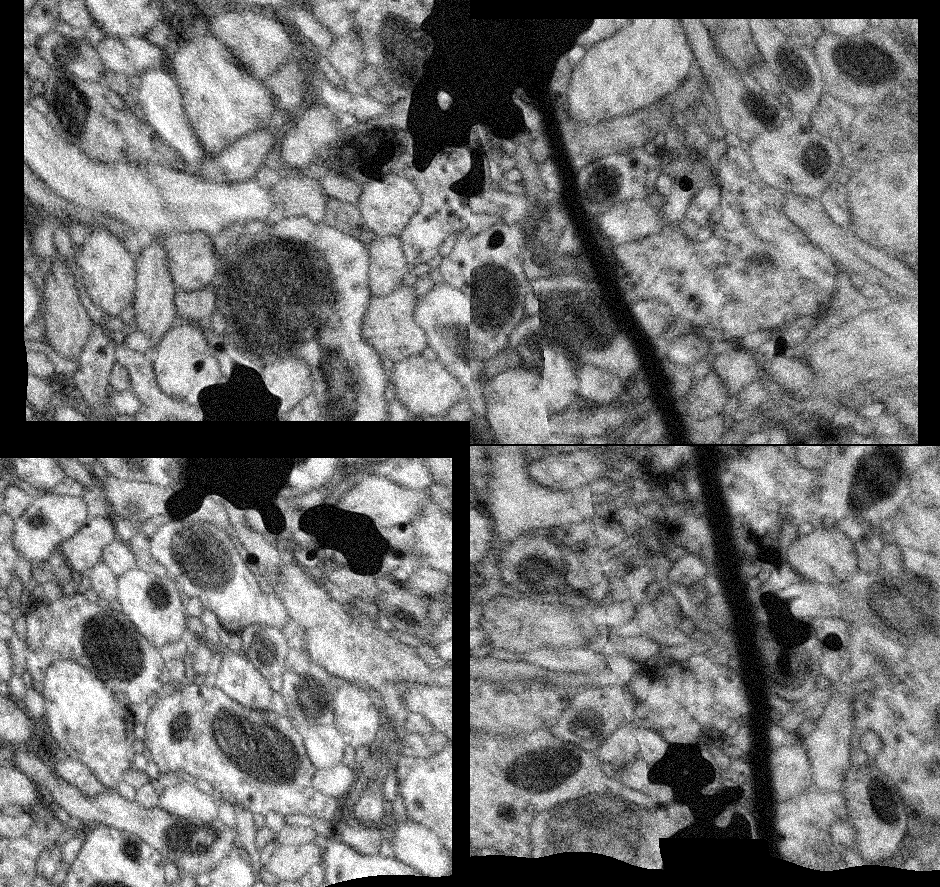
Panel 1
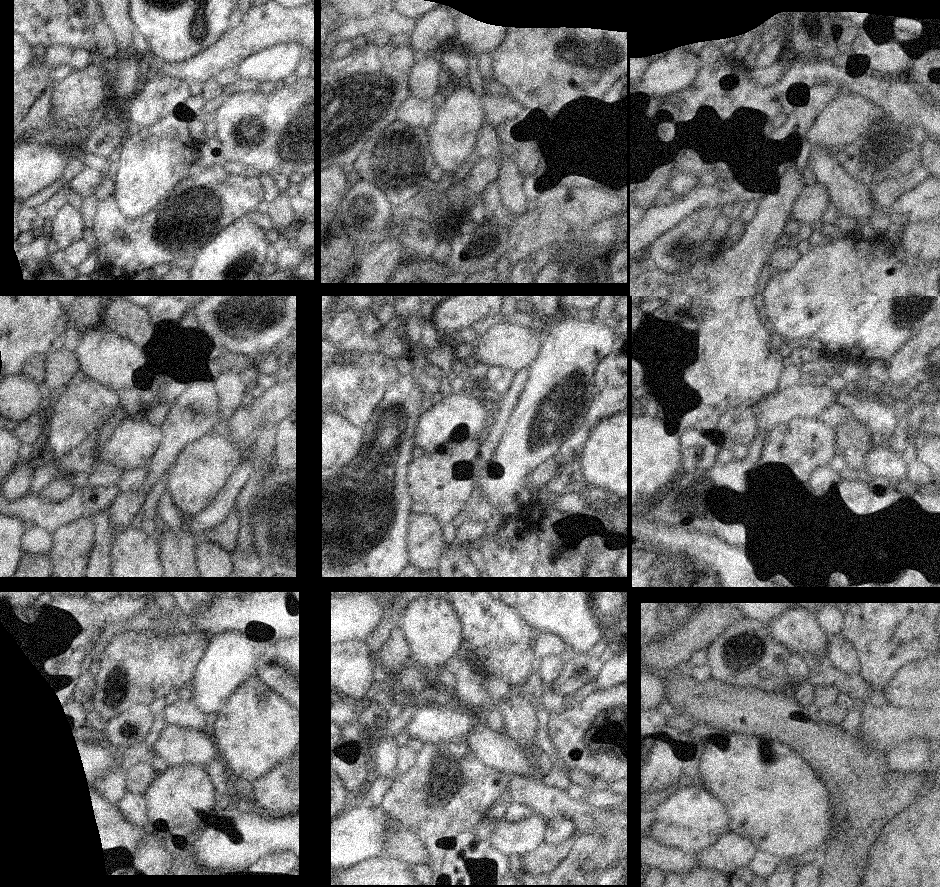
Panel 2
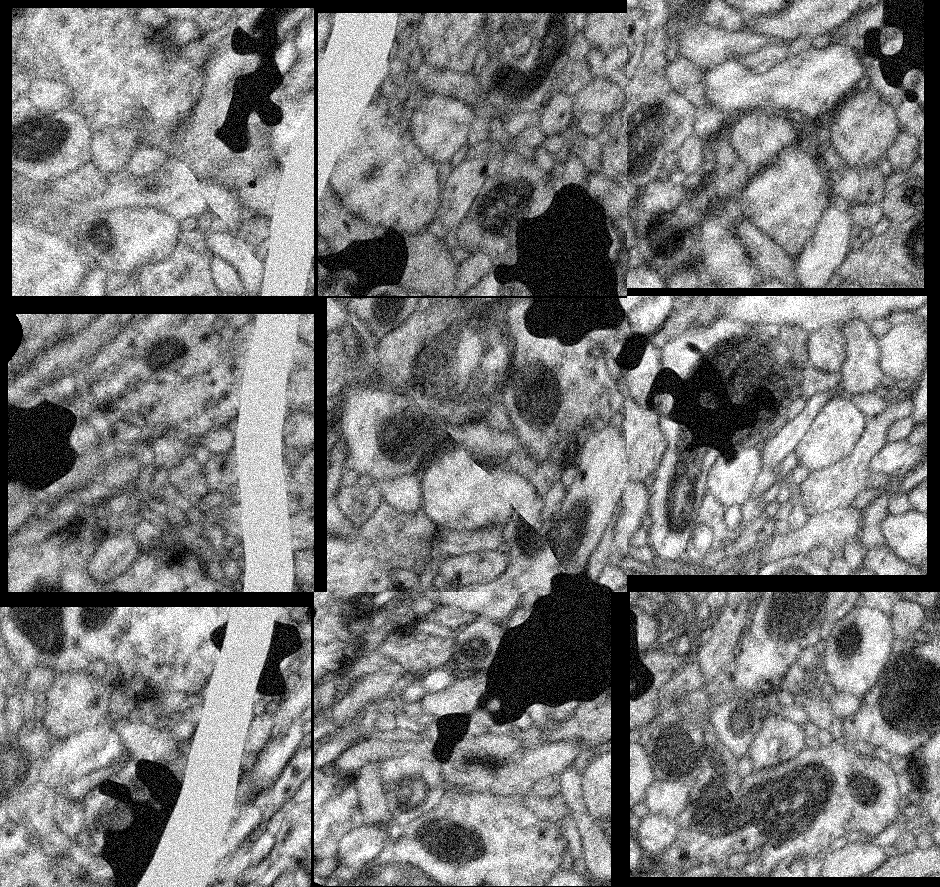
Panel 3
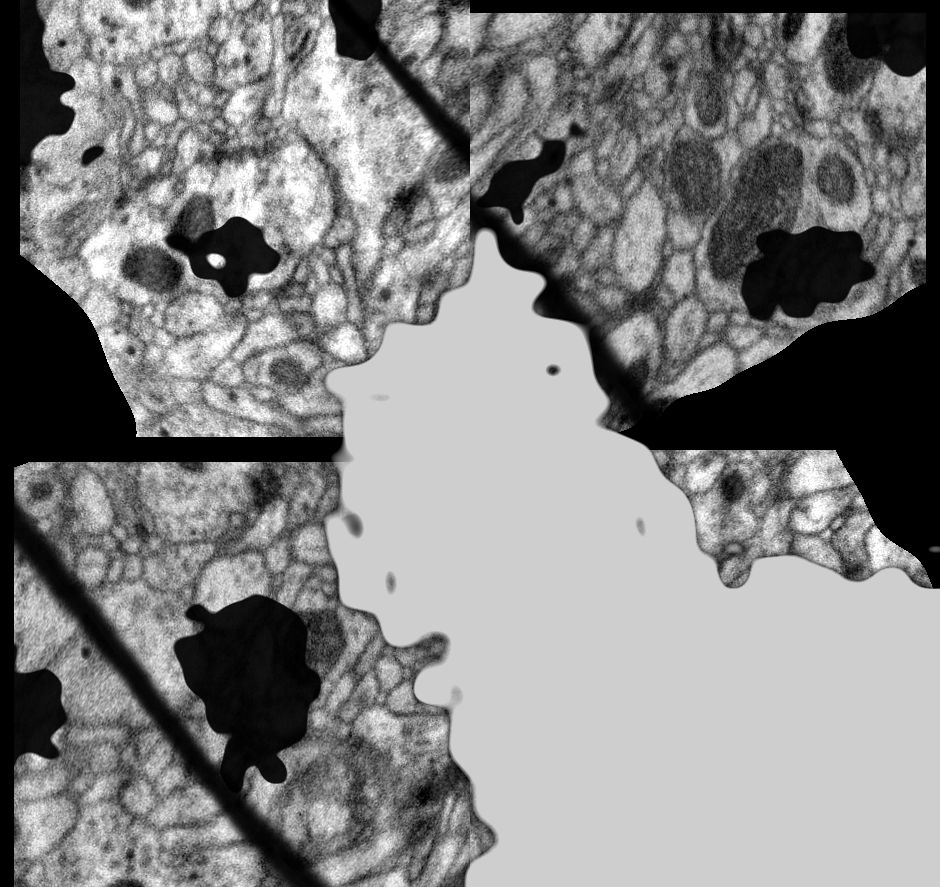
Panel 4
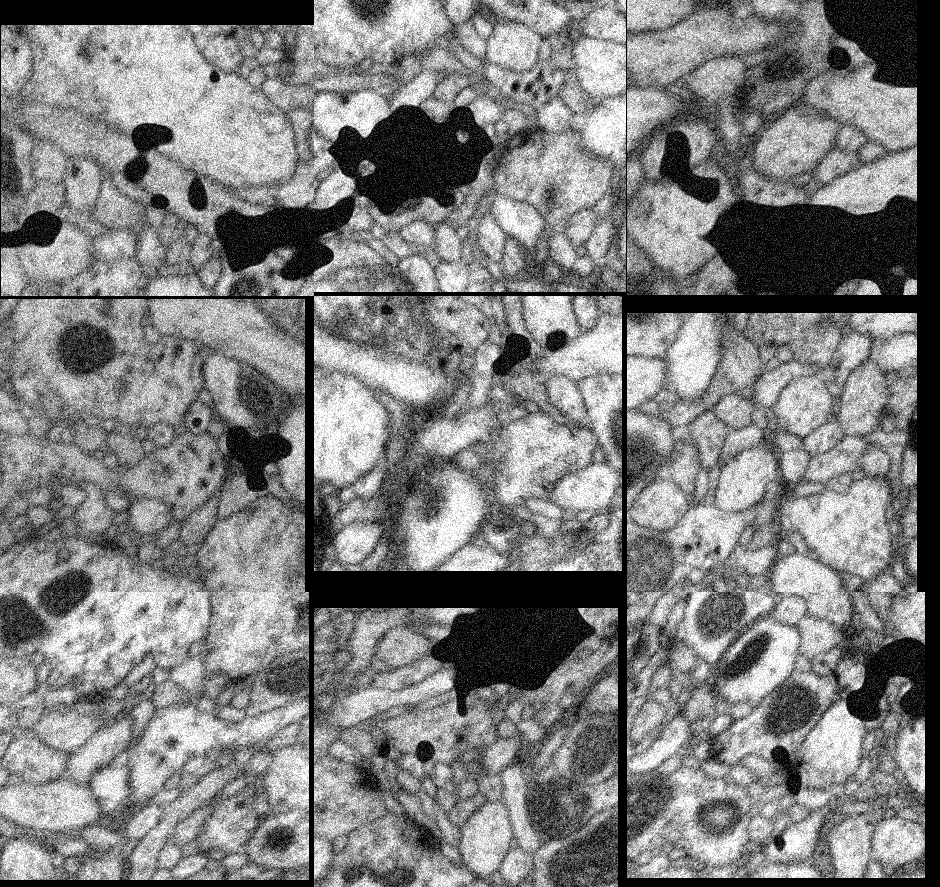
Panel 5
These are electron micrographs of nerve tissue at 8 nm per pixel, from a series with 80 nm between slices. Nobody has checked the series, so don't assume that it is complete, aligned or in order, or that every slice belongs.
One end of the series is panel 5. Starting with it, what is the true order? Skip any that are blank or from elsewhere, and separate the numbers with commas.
5, 4, 2, 3, 1

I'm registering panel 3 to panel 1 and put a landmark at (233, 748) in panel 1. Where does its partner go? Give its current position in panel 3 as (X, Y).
(797, 812)

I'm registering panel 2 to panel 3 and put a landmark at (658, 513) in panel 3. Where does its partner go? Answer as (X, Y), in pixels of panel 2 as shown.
(419, 415)

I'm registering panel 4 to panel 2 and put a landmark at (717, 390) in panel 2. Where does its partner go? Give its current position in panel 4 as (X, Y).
(326, 66)

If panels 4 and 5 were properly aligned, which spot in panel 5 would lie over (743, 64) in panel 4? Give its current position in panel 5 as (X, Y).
(661, 694)

